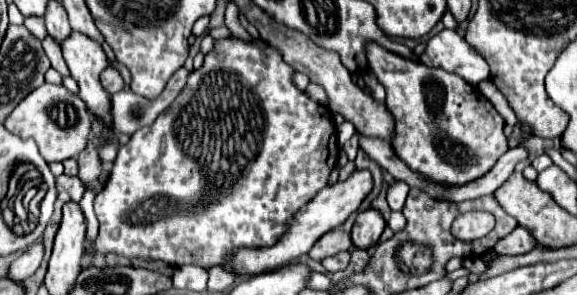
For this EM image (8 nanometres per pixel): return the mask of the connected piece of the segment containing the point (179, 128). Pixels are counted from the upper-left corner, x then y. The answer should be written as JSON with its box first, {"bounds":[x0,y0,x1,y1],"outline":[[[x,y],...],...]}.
{"bounds":[84,36,338,268],"outline":[[[228,36],[220,38],[214,42],[214,50],[206,54],[202,68],[192,70],[188,76],[186,86],[158,118],[154,124],[138,130],[132,134],[130,142],[126,146],[120,146],[118,156],[114,160],[114,168],[110,172],[110,178],[104,186],[104,190],[96,196],[94,200],[94,212],[100,222],[100,230],[94,242],[86,246],[84,260],[86,266],[94,264],[96,254],[118,254],[124,258],[150,258],[150,260],[162,260],[174,268],[184,266],[184,264],[196,264],[200,268],[212,268],[212,266],[224,266],[238,250],[242,248],[266,248],[274,246],[282,234],[288,230],[288,220],[294,218],[294,214],[308,204],[318,190],[322,190],[328,184],[330,172],[336,168],[338,160],[338,146],[336,146],[336,124],[332,120],[332,112],[310,100],[306,92],[298,90],[294,84],[294,68],[282,60],[282,52],[276,50],[272,44],[264,42],[262,38],[258,40],[242,40],[238,36]]]}

